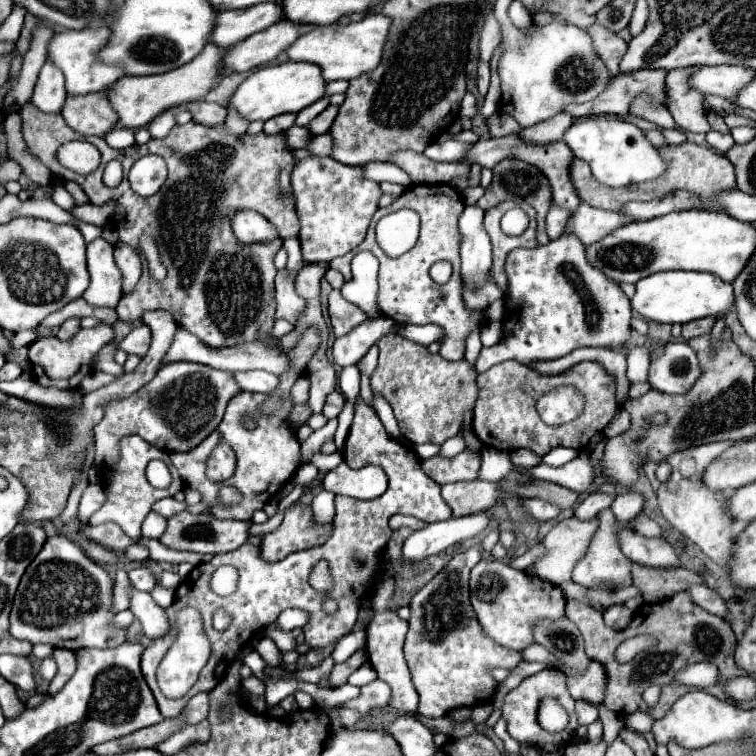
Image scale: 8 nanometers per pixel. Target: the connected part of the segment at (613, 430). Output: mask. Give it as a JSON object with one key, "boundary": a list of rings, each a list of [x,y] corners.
{"boundary":[[[620,408],[612,421],[604,428],[603,434],[606,438],[611,438],[626,432],[629,428],[630,415],[624,408]]]}

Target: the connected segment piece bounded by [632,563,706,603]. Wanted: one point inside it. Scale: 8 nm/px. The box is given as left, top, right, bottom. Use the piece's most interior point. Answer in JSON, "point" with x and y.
{"point":[659,584]}

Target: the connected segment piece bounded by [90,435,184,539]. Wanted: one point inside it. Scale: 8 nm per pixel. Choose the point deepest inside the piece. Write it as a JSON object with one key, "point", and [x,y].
{"point":[129,497]}

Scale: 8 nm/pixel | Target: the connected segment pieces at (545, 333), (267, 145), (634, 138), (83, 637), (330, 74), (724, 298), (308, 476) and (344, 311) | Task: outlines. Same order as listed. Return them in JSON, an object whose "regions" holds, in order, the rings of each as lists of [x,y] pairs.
{"regions":[[[[562,235],[554,241],[550,241],[548,245],[540,245],[540,247],[534,247],[534,249],[514,249],[508,259],[506,259],[506,275],[508,275],[508,301],[506,301],[506,313],[504,313],[504,319],[502,319],[502,325],[504,325],[504,337],[500,343],[492,345],[492,347],[482,347],[474,367],[476,371],[486,371],[490,369],[492,365],[498,365],[498,363],[504,363],[508,359],[516,359],[524,365],[532,363],[532,361],[542,361],[542,359],[558,359],[558,357],[564,357],[568,355],[570,351],[578,349],[578,347],[618,347],[618,345],[624,345],[628,339],[630,339],[630,299],[622,293],[620,285],[618,283],[612,283],[612,279],[606,279],[606,275],[594,267],[590,267],[590,261],[586,259],[586,247],[580,243],[580,239],[576,235]]],[[[26,103],[26,107],[22,107],[22,111],[20,111],[20,117],[22,117],[22,137],[28,145],[28,151],[34,157],[38,157],[54,175],[58,175],[66,181],[76,181],[84,189],[84,193],[90,197],[90,203],[94,203],[94,205],[104,205],[110,199],[118,201],[116,215],[112,217],[112,225],[116,225],[122,243],[136,247],[136,239],[146,233],[154,239],[158,253],[162,255],[162,263],[168,271],[166,279],[154,281],[152,277],[140,277],[134,291],[130,295],[124,295],[116,307],[120,321],[134,323],[142,317],[144,311],[166,309],[172,313],[172,317],[176,319],[178,325],[186,327],[190,333],[194,333],[198,339],[202,339],[210,347],[232,347],[232,345],[246,343],[246,341],[266,341],[266,343],[278,345],[278,341],[272,341],[266,337],[266,333],[274,325],[274,289],[264,289],[264,287],[268,283],[274,283],[274,277],[276,277],[274,255],[280,249],[278,247],[280,243],[274,241],[274,243],[262,243],[259,247],[253,247],[255,245],[242,247],[242,243],[234,237],[234,233],[230,229],[230,219],[240,209],[252,209],[252,211],[258,211],[260,215],[264,215],[270,223],[276,223],[280,233],[284,233],[284,239],[298,237],[300,223],[298,223],[298,215],[294,209],[294,197],[290,194],[290,171],[294,169],[296,157],[294,157],[294,151],[288,149],[284,133],[278,133],[278,135],[266,135],[266,133],[248,135],[246,133],[240,139],[236,135],[230,135],[226,131],[224,123],[218,127],[206,127],[206,125],[190,121],[186,125],[176,125],[166,139],[150,139],[144,145],[132,145],[122,151],[110,149],[108,143],[100,137],[90,137],[88,141],[98,147],[98,151],[102,153],[102,161],[118,159],[124,165],[124,169],[132,167],[132,163],[138,159],[138,155],[156,153],[156,155],[164,157],[164,161],[168,165],[166,183],[162,185],[162,189],[156,195],[140,197],[138,193],[134,193],[130,189],[126,175],[116,189],[106,187],[102,183],[104,163],[100,165],[100,171],[94,171],[90,175],[76,175],[74,171],[68,171],[66,167],[62,167],[58,163],[56,151],[58,151],[60,141],[74,141],[78,137],[66,125],[62,115],[46,115],[44,111],[38,111],[38,107],[34,107],[32,103]]],[[[584,117],[584,119],[578,119],[566,131],[564,141],[568,143],[568,147],[574,151],[578,159],[584,159],[592,167],[592,175],[608,187],[622,187],[622,185],[656,179],[666,169],[666,163],[658,155],[658,149],[646,141],[646,137],[636,125],[626,121],[604,119],[604,117]]],[[[52,535],[20,581],[10,611],[10,635],[32,645],[46,643],[72,651],[122,645],[128,629],[112,627],[112,587],[112,577],[100,563],[92,561],[74,541]]],[[[368,13],[362,21],[350,23],[350,25],[328,25],[328,27],[316,27],[314,31],[298,37],[298,41],[284,51],[282,59],[288,61],[308,61],[316,63],[324,71],[324,79],[336,81],[336,79],[354,79],[354,75],[362,75],[366,71],[374,71],[382,59],[382,51],[386,45],[386,35],[390,29],[392,19],[382,13]]],[[[668,271],[654,273],[636,283],[636,295],[632,297],[632,309],[644,317],[658,323],[688,323],[702,317],[722,317],[730,307],[734,307],[732,285],[714,277],[712,273],[696,271]]],[[[304,463],[298,471],[296,471],[296,475],[294,475],[294,485],[302,485],[302,487],[310,487],[314,481],[316,481],[316,477],[318,477],[318,469],[312,465],[312,463]]],[[[334,289],[334,291],[330,293],[328,313],[330,313],[332,331],[334,331],[336,337],[346,335],[350,329],[354,329],[356,325],[360,325],[362,321],[368,319],[368,315],[366,315],[360,307],[348,303],[338,289]]]]}

